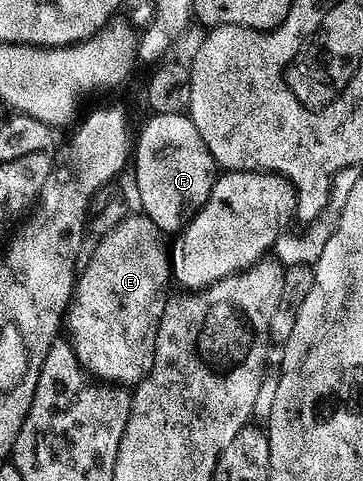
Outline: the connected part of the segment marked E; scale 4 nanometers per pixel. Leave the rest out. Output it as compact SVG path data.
M128 214L116 230L97 241L90 261L81 269L70 307L64 317L65 327L70 328L68 339L74 353L87 372L104 382L117 382L123 386L137 386L154 365L156 330L166 309L168 293L172 288L172 262L168 248L158 241L160 229L144 214Z

